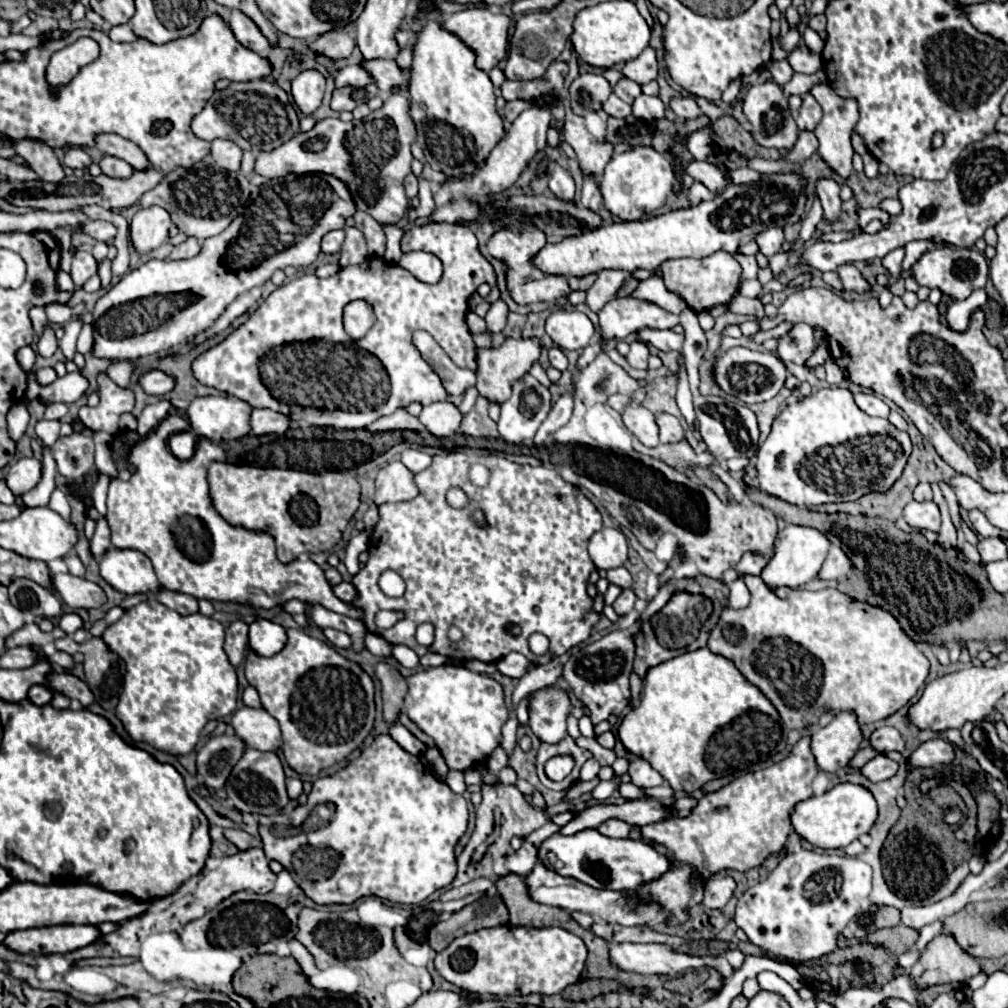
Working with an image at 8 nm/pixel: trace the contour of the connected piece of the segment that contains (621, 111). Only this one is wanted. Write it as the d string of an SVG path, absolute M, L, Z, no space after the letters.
M614 93L606 99L604 103L604 111L612 117L628 117L632 113L632 107L628 103L624 103L622 99L618 99Z

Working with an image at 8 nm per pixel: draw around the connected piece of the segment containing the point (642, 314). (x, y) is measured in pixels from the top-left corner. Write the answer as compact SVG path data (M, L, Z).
M618 297L610 301L598 313L598 317L602 341L612 337L624 339L640 329L670 329L678 325L678 315L662 309L656 303L634 297Z

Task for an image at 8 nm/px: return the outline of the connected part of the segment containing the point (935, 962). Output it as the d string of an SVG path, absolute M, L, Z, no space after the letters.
M940 933L926 945L920 959L912 967L910 977L916 981L916 987L922 989L938 983L964 981L978 973L978 959L970 953L964 953L950 933Z

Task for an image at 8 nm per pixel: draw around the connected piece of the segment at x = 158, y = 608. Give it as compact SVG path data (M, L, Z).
M148 599L124 611L120 621L104 631L102 639L126 663L124 689L116 707L116 715L134 741L150 743L152 747L168 751L172 755L186 755L194 749L200 739L202 727L210 719L226 717L236 709L236 669L228 661L228 655L224 651L224 627L212 617L206 617L202 613L180 615L158 603L156 599Z

